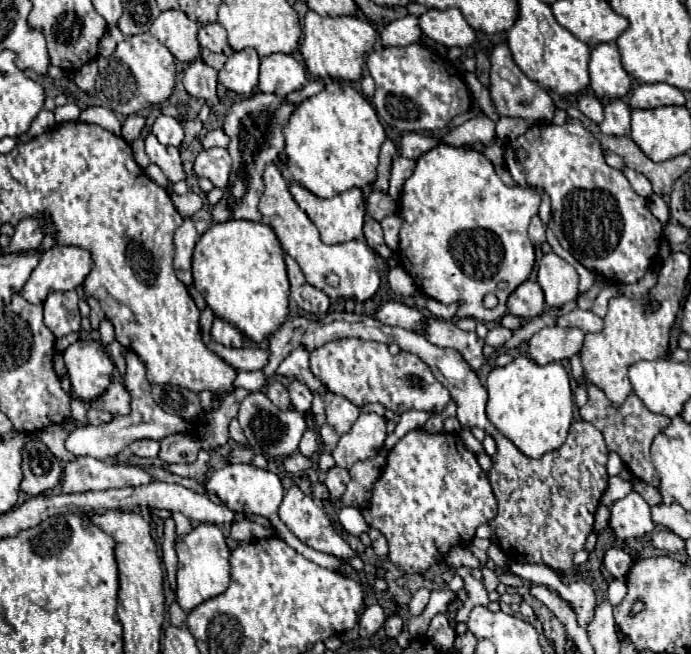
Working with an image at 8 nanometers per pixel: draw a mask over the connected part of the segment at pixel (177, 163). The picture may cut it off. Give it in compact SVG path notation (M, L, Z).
M149 134L145 138L145 152L147 152L149 160L153 164L157 164L171 182L185 180L185 172L183 172L183 166L181 166L181 158L179 158L179 150L177 148L163 146L155 138L155 134Z

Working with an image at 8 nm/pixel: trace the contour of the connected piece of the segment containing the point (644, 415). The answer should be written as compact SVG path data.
M587 386L587 392L589 392L589 402L583 408L579 408L581 418L591 422L595 428L599 428L599 432L603 434L603 438L607 442L607 448L621 456L625 466L633 472L633 478L639 478L639 480L643 480L643 482L647 482L651 486L659 486L659 476L657 476L657 472L653 468L649 448L651 448L653 438L661 432L661 428L667 428L671 420L667 416L649 412L645 408L645 404L635 394L631 394L625 400L625 404L615 410L615 406L607 400L607 396L599 388Z

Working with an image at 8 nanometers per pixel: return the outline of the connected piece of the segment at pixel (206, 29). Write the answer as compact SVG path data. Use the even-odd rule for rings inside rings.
M205 24L199 28L199 44L211 52L223 52L227 46L227 32L221 24Z

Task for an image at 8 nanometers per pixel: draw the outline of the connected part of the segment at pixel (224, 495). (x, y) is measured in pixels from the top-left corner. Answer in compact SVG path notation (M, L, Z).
M227 464L219 470L211 470L203 482L203 488L207 494L215 494L219 496L219 500L229 506L231 510L235 512L247 512L247 514L259 514L259 516L265 516L271 520L273 528L279 532L279 536L291 546L295 548L299 554L303 554L307 560L323 566L323 568L331 568L331 570L339 570L341 568L341 562L335 560L335 556L327 556L323 552L317 552L313 548L309 548L307 544L303 544L297 536L293 536L291 532L287 532L287 528L283 526L283 522L279 520L277 516L277 508L283 500L283 486L281 486L281 480L277 474L273 474L271 470L261 470L257 468L255 464Z

